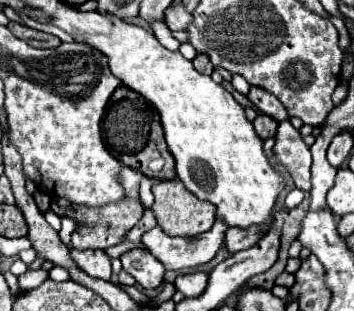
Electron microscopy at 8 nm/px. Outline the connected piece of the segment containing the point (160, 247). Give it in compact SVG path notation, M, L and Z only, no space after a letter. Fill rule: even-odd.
M215 220L213 228L207 230L205 236L171 238L155 226L143 234L141 242L167 270L183 270L209 262L223 244L227 228L225 222Z

